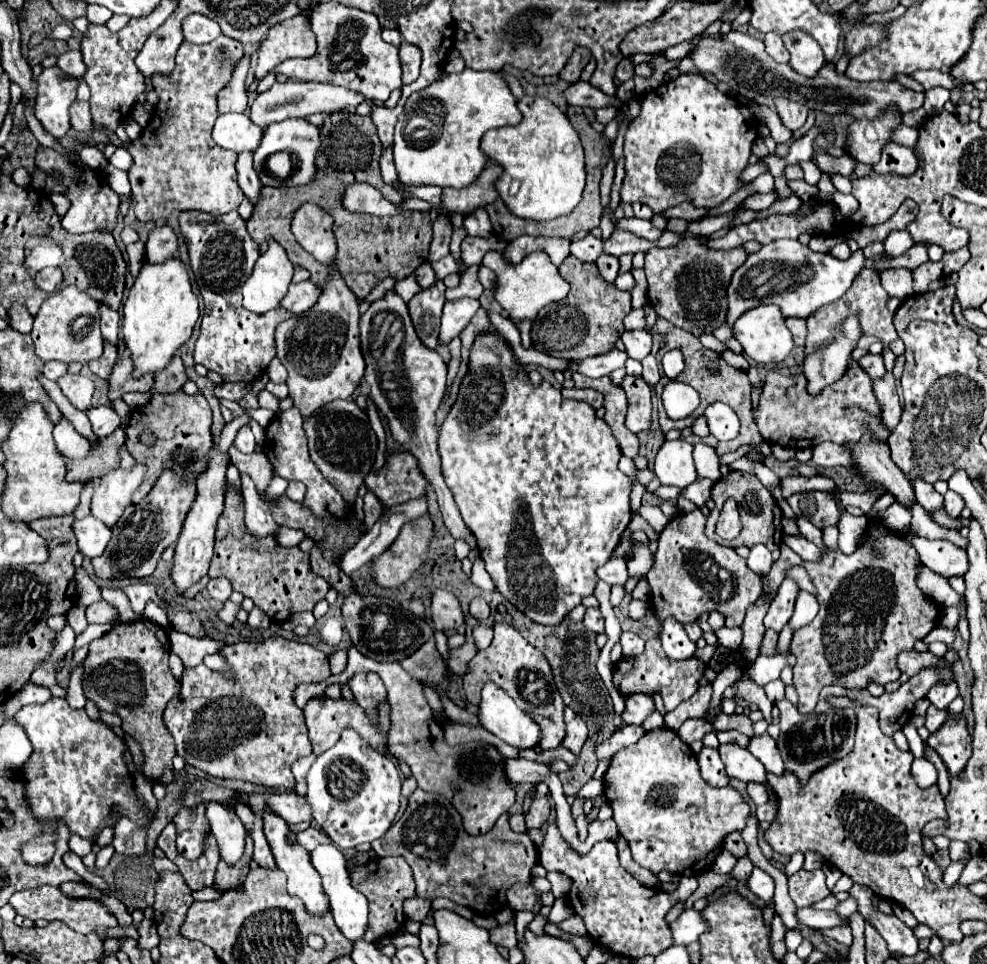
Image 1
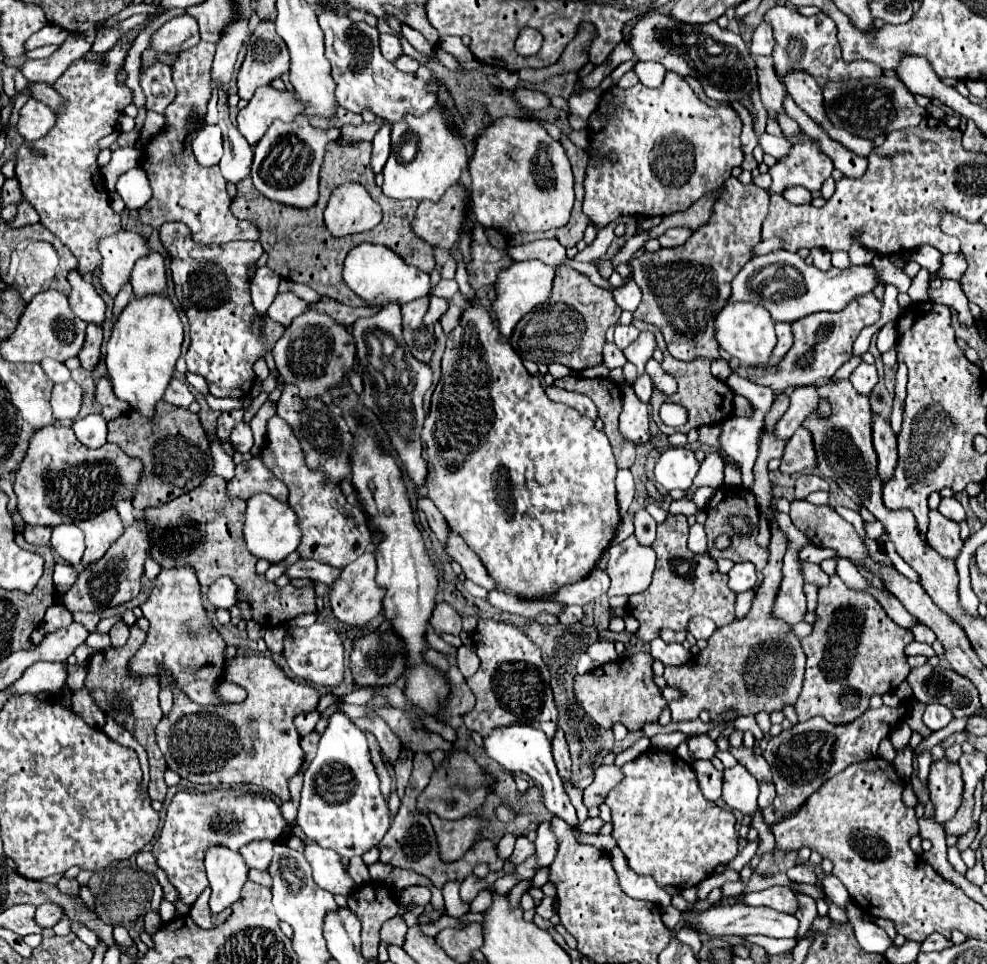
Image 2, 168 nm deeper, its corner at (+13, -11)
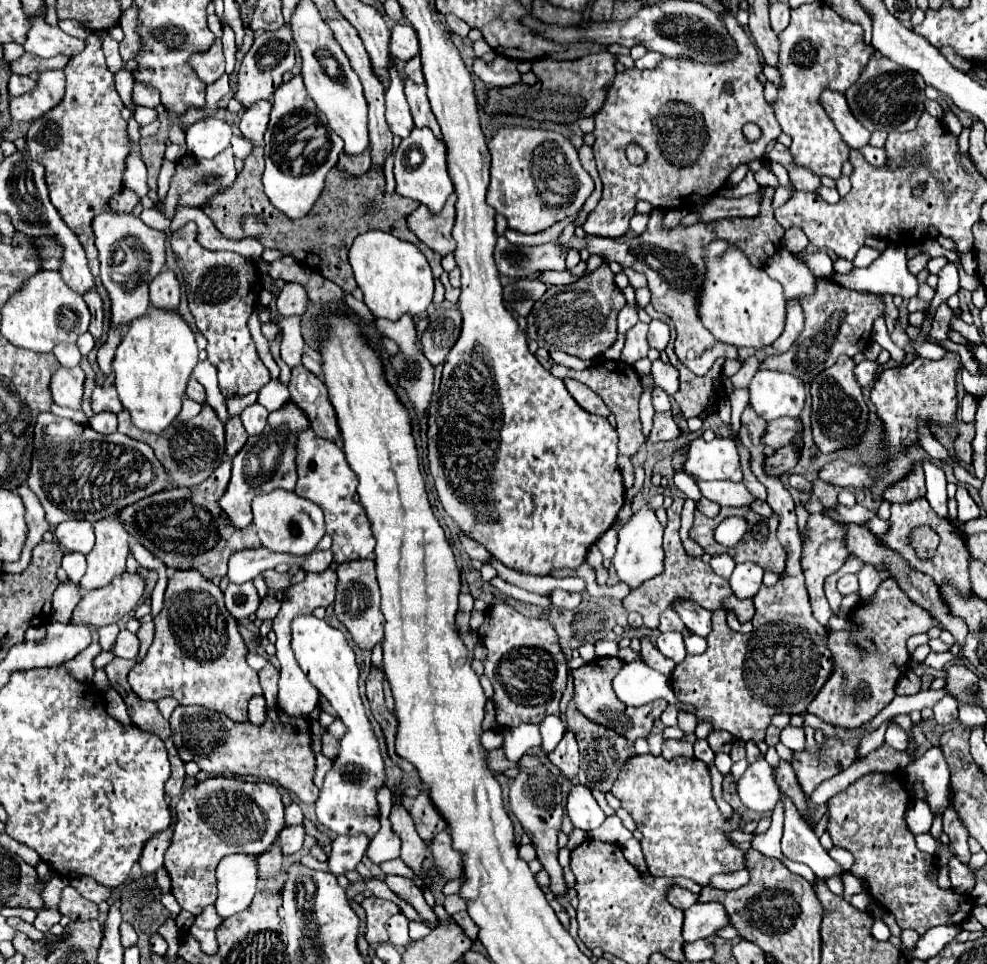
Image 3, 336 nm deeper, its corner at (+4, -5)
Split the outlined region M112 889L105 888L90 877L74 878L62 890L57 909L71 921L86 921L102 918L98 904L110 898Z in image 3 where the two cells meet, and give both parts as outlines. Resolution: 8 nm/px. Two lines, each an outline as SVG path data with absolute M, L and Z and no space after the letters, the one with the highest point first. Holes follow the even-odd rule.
M90 877L74 878L74 880L70 881L70 885L76 888L76 891L79 892L82 897L87 898L97 905L100 904L100 902L107 901L112 892L112 889L105 888Z
M72 885L63 888L59 903L58 912L70 917L71 921L93 920L103 916L98 912L98 905L82 897Z

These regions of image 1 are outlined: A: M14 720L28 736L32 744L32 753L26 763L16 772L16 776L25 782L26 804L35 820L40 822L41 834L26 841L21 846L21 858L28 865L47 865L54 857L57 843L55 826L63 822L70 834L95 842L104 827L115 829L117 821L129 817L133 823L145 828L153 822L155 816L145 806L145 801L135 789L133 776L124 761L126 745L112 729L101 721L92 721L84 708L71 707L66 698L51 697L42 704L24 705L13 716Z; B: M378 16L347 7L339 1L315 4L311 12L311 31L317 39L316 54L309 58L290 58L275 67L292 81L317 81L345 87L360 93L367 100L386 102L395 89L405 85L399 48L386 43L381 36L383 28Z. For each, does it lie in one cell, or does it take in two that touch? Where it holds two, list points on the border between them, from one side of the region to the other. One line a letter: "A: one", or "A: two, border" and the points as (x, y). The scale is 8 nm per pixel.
A: one
B: one

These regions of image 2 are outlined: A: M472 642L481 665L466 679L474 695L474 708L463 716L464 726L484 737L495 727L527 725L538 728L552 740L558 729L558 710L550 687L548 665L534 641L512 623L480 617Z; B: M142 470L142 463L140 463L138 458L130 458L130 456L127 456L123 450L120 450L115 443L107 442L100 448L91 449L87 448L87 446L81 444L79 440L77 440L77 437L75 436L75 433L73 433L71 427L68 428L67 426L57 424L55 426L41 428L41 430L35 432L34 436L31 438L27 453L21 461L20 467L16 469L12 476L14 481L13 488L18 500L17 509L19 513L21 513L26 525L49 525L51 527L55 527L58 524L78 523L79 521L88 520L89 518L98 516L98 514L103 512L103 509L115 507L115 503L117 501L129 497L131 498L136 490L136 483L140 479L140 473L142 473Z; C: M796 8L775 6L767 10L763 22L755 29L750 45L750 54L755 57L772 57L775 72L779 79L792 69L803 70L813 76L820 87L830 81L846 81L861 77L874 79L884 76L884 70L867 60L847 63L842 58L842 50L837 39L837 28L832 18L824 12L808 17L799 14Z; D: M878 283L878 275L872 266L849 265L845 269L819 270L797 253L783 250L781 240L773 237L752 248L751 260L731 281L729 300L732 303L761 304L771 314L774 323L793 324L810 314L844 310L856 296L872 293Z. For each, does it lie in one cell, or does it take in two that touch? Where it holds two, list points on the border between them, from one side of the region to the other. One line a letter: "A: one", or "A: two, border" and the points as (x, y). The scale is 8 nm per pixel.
A: one
B: one
C: two, border (763, 22), (772, 31), (772, 56)
D: two, border (781, 249), (777, 248), (752, 257)

